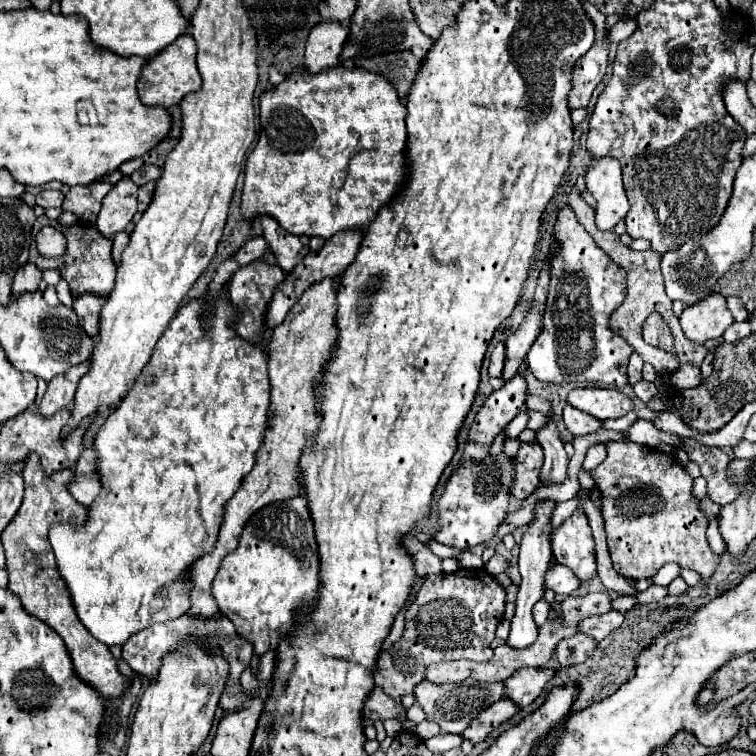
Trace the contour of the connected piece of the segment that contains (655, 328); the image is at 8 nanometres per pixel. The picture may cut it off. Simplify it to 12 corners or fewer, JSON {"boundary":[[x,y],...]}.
{"boundary":[[661,314],[643,324],[643,340],[673,352],[673,336]]}

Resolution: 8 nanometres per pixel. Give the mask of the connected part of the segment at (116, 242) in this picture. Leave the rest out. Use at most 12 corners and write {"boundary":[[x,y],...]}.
{"boundary":[[119,232],[113,238],[113,260],[119,264],[129,234]]}

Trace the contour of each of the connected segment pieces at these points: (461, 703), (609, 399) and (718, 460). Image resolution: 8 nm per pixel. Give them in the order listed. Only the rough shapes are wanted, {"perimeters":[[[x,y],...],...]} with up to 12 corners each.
{"perimeters":[[[419,682],[415,698],[441,732],[461,734],[503,698],[503,684]],[[575,388],[567,402],[599,420],[633,410],[627,394]],[[679,436],[679,448],[701,468],[707,496],[719,506],[737,496],[721,448]]]}

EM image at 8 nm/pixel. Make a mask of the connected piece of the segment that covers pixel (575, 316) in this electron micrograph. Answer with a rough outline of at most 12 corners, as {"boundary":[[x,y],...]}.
{"boundary":[[559,210],[541,382],[627,384],[625,272]]}

